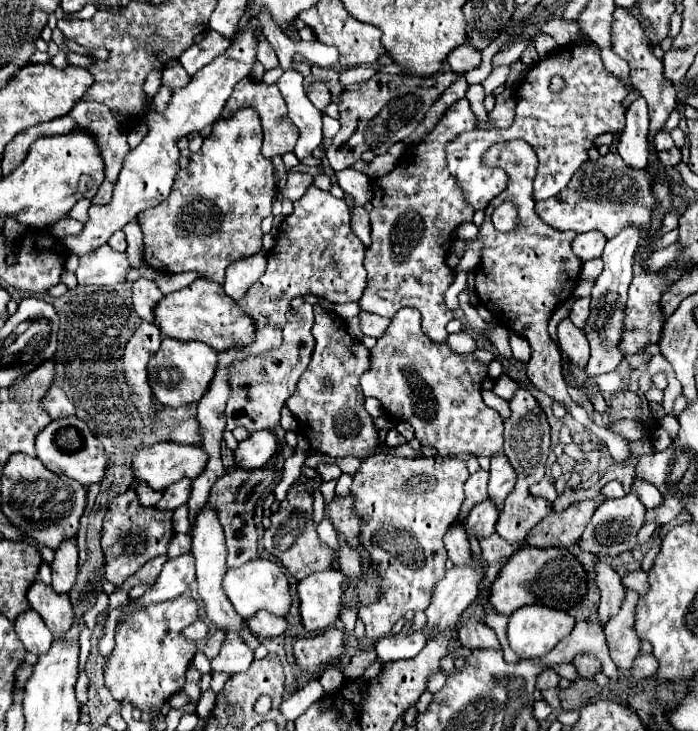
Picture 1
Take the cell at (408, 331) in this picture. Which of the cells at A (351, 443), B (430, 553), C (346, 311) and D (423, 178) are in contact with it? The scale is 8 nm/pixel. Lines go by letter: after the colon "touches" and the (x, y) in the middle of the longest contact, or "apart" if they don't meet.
A: touches (364, 373)
B: touches (452, 456)
C: apart
D: touches (421, 323)

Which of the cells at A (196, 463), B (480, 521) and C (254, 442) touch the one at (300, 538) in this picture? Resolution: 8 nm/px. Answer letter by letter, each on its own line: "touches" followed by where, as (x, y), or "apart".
A: apart
B: apart
C: apart

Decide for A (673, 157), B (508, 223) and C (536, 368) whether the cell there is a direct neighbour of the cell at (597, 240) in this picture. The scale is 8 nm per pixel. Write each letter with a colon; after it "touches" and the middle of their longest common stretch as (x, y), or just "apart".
A: apart
B: apart
C: touches (572, 249)

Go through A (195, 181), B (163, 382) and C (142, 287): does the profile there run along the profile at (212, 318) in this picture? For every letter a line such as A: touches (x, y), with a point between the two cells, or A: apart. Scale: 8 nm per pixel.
A: touches (211, 280)
B: touches (190, 341)
C: touches (155, 308)

